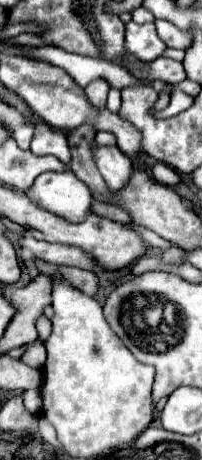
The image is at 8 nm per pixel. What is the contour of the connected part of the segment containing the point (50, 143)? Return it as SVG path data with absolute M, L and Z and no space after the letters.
M39 124L35 129L30 150L37 156L45 156L45 154L53 154L57 156L61 162L69 164L71 160L71 152L69 152L69 144L67 136L61 132L53 132L47 124Z

